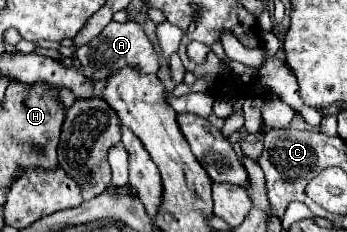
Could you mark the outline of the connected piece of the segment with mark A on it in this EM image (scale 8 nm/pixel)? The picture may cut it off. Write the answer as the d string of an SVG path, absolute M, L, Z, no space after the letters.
M110 22L94 40L78 48L76 58L82 62L82 72L92 80L106 80L110 72L116 72L124 66L136 66L146 74L156 74L160 70L160 54L146 36L144 28L136 22Z

